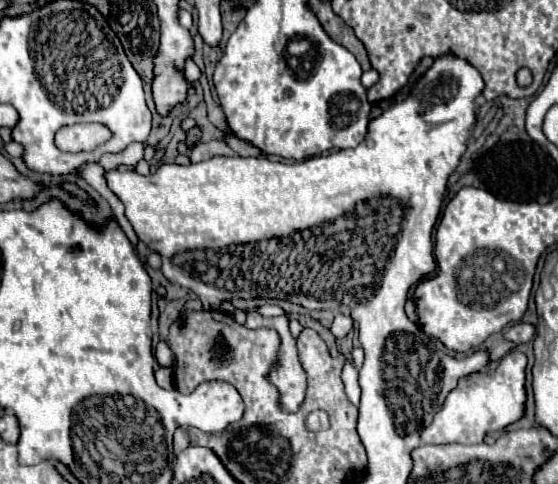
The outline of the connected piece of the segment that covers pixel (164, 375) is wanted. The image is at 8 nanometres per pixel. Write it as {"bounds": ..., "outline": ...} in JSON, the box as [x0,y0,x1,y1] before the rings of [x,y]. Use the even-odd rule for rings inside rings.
{"bounds":[155,366,175,390],"outline":[[[159,366],[157,372],[155,372],[155,378],[157,378],[157,384],[165,390],[173,390],[175,388],[175,382],[173,382],[173,368],[171,366]]]}

